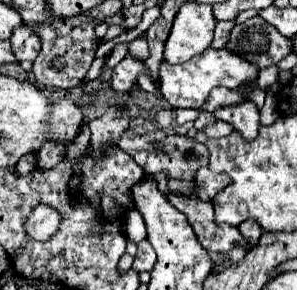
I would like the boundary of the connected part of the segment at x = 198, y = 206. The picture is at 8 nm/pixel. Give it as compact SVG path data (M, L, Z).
M171 194L167 198L193 224L195 236L207 252L227 254L235 246L247 248L247 240L243 242L243 236L237 228L231 228L229 224L215 224L211 202L203 202L199 198L175 196L175 194Z

